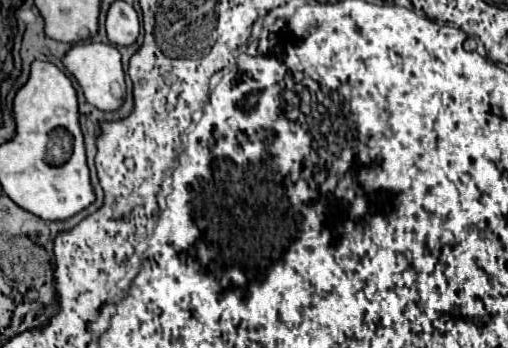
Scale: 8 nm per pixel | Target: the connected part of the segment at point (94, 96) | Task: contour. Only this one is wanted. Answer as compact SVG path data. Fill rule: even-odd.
M75 43L63 57L63 65L69 69L69 73L77 79L77 83L83 89L85 99L103 109L103 111L113 111L121 105L123 95L125 95L125 75L121 67L121 55L111 43Z

